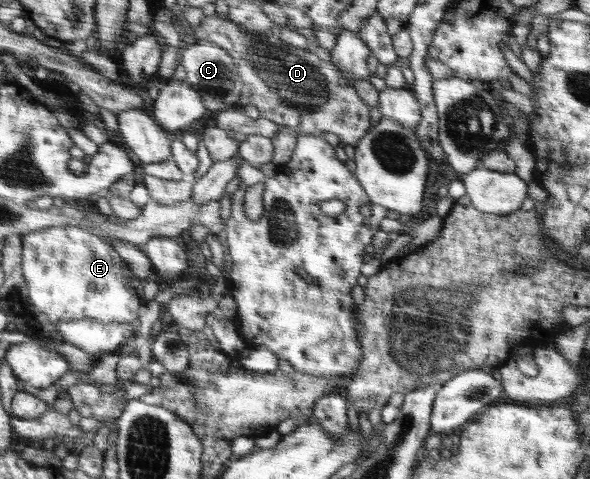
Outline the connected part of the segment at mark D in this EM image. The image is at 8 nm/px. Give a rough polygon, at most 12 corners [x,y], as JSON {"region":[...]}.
{"region":[[205,16],[222,48],[237,108],[355,147],[370,107],[332,61]]}

